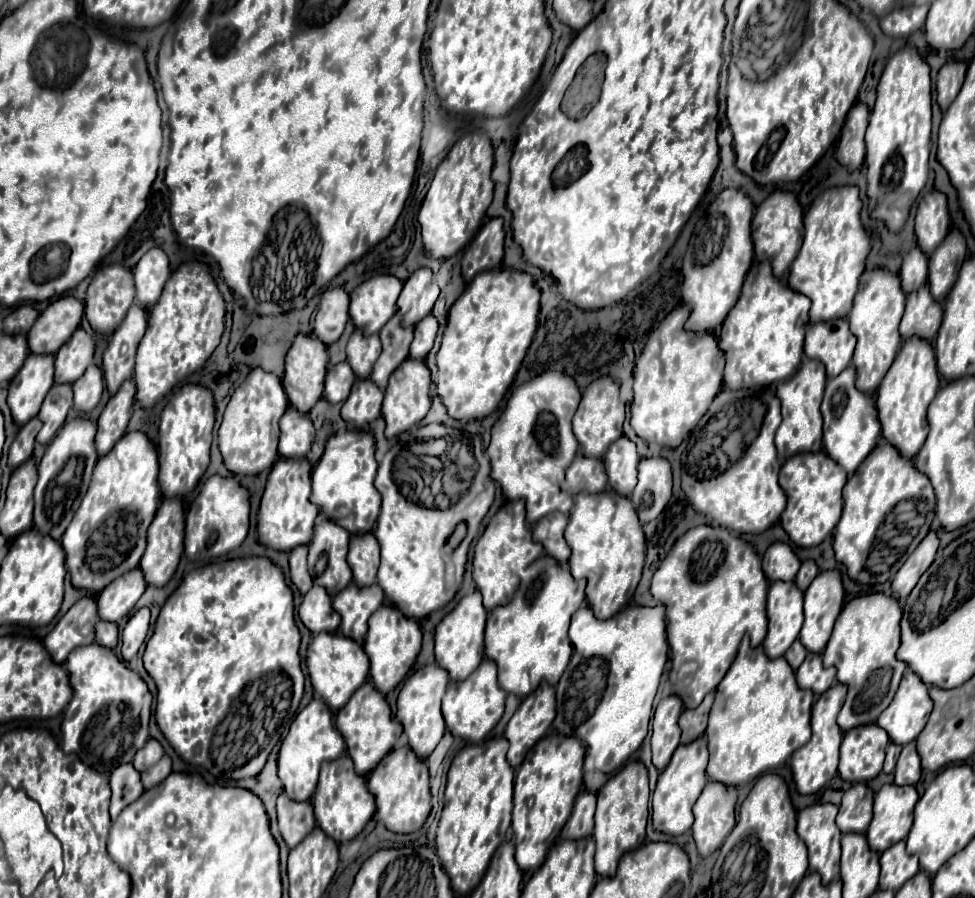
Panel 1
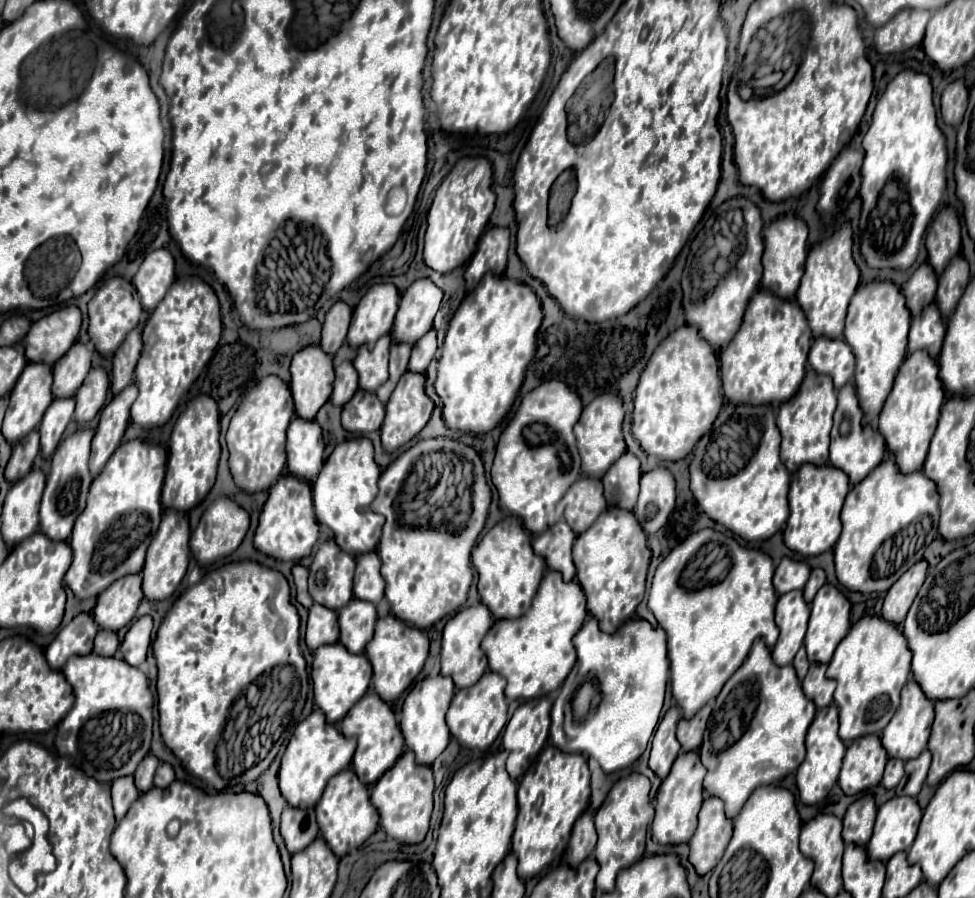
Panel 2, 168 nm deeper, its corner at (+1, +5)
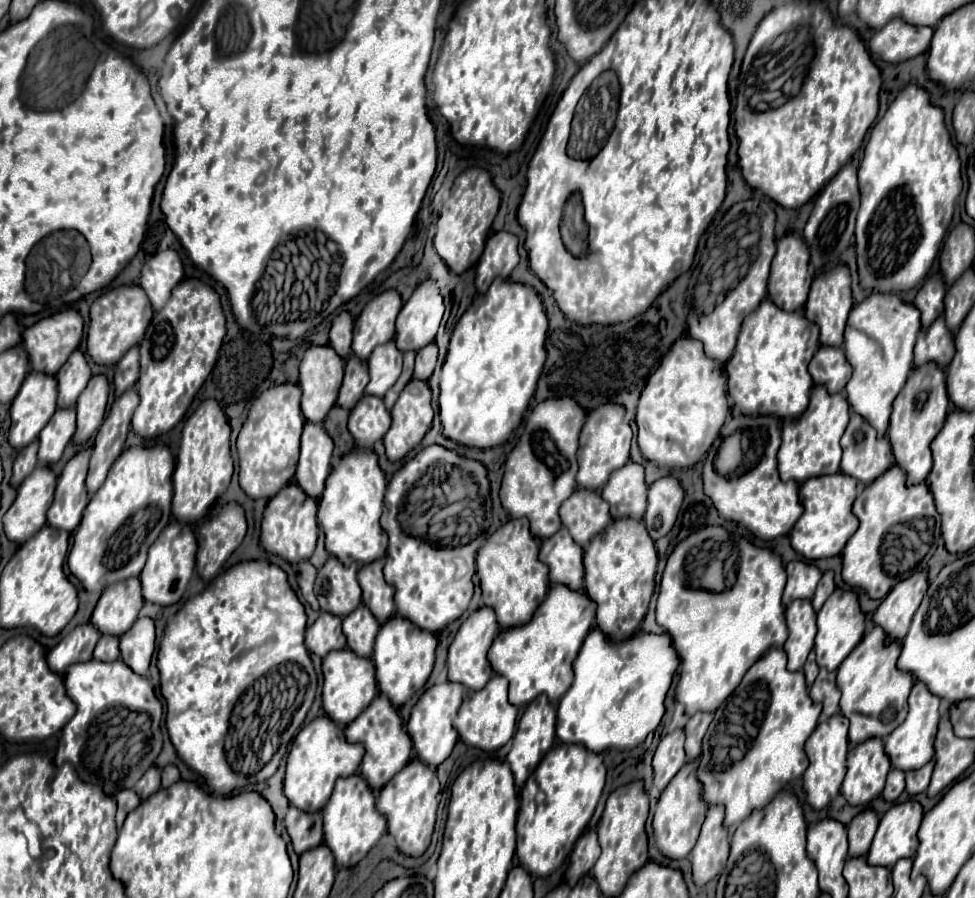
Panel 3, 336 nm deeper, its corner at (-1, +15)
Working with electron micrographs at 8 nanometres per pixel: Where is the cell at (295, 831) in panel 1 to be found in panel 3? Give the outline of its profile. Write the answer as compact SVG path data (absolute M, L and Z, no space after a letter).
M290 805L284 823L292 839L294 851L298 855L322 843L322 815L320 813L306 813Z

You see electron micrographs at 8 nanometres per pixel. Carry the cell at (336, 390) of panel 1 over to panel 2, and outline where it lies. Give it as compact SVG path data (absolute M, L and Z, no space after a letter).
M350 361L340 363L338 367L334 367L334 371L336 371L336 381L330 401L334 405L344 405L358 389L358 373Z

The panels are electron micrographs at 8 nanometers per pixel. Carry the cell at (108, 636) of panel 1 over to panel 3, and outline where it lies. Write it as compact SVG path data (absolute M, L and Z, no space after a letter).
M102 635L96 649L94 649L94 657L98 661L116 661L120 657L120 649L118 649L118 637L112 635Z

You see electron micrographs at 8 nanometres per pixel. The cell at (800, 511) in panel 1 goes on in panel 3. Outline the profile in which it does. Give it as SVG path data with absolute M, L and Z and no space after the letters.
M844 473L814 477L802 483L800 499L804 505L804 513L790 531L792 549L812 561L840 555L852 533L858 529L858 519L852 513L852 503L856 501L856 497L858 497L858 481Z

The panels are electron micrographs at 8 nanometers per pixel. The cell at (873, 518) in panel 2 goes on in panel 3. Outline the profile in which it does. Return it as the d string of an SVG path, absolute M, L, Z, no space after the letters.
M898 465L888 469L888 473L878 477L872 485L868 485L858 495L858 499L854 501L854 507L852 507L854 515L860 521L860 527L848 539L848 543L844 547L842 579L850 587L864 589L870 599L884 599L890 593L890 589L898 583L898 581L892 581L892 577L888 577L882 571L882 565L880 565L880 541L882 541L884 533L888 533L888 529L892 525L912 521L914 517L934 517L934 519L938 519L934 497L930 493L928 485L920 483L920 485L914 485L914 487L906 487L904 479L906 479L906 475Z

